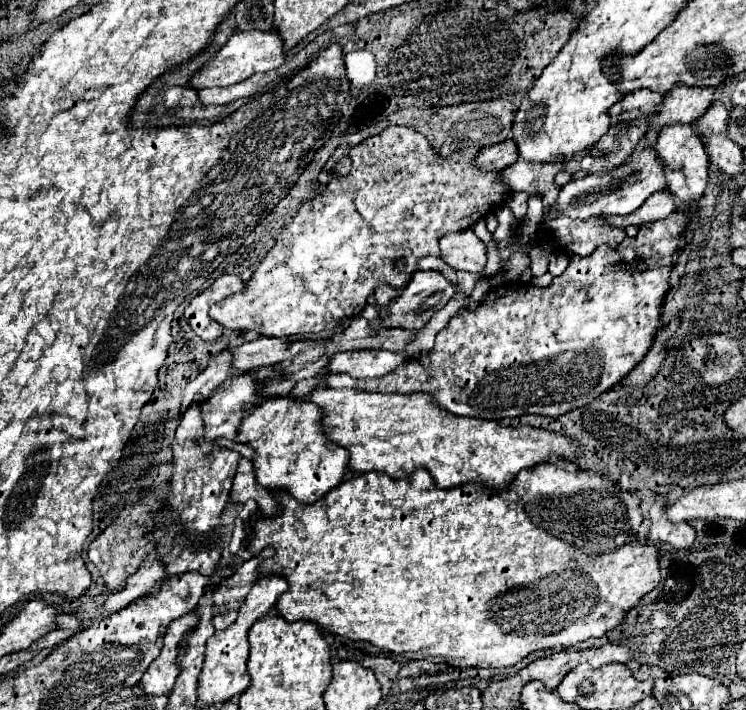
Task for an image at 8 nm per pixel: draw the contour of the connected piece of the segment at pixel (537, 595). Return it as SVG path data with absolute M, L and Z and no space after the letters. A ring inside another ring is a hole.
M541 462L537 468L525 468L515 476L515 484L507 490L491 492L483 484L463 484L463 488L439 490L431 484L431 474L425 468L415 470L407 480L393 480L381 472L367 472L353 476L351 480L341 482L333 488L323 500L315 504L299 504L287 492L277 496L283 504L283 514L279 518L259 518L255 522L255 538L249 538L249 548L253 554L259 554L265 546L275 548L275 556L263 560L259 574L281 574L289 582L289 592L281 594L277 600L277 612L287 622L309 620L319 626L331 626L331 632L349 640L365 640L381 650L395 654L423 654L429 660L443 660L451 666L473 666L473 668L505 668L519 662L519 640L527 644L527 654L535 650L565 650L583 642L587 638L601 638L603 630L613 630L625 622L625 616L639 600L651 592L661 580L659 572L659 548L641 546L637 542L637 530L643 522L639 504L641 498L629 490L621 490L617 482L609 480L605 474L591 474L587 470L567 470L553 462ZM523 618L533 622L533 628L523 630Z

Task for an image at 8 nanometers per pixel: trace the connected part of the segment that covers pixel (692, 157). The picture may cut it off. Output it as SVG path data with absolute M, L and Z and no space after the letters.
M671 124L661 128L655 148L659 150L661 158L667 162L667 188L677 196L681 202L691 202L693 198L701 198L707 186L707 168L709 156L703 148L703 142L691 124Z

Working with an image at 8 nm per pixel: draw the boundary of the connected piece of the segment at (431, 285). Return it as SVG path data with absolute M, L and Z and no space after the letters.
M417 272L409 286L401 292L399 298L395 298L387 308L385 308L385 316L383 316L383 328L407 328L407 330L421 330L431 316L441 310L455 294L455 286L449 284L445 280L443 274L439 272Z

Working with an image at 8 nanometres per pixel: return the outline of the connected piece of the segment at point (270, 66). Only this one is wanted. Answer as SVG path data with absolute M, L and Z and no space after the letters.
M249 30L249 32L237 32L229 38L229 42L221 48L221 52L209 60L203 70L199 70L191 86L193 88L215 88L215 86L233 86L237 82L247 80L249 76L257 72L269 72L279 68L287 58L287 52L283 52L283 38L277 32L263 32L263 30Z

